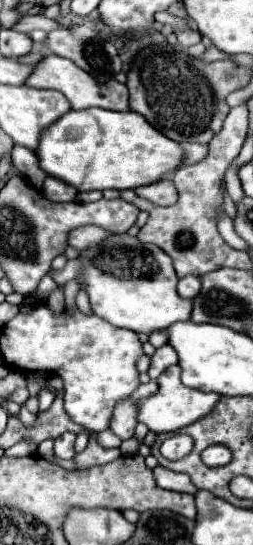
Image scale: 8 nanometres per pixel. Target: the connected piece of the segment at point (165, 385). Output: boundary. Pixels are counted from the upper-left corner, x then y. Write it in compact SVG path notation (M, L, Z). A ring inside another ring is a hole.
M172 365L168 367L160 377L158 377L158 393L140 401L140 413L138 413L138 421L146 423L150 431L154 433L172 433L172 431L180 431L192 423L196 423L198 419L206 417L216 403L220 401L220 395L216 393L204 393L198 389L188 389L186 385L182 385L180 381L180 365Z

